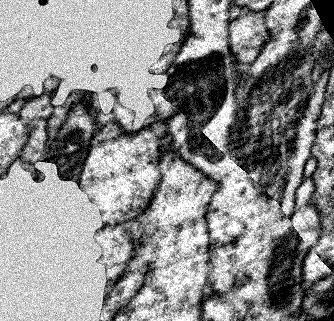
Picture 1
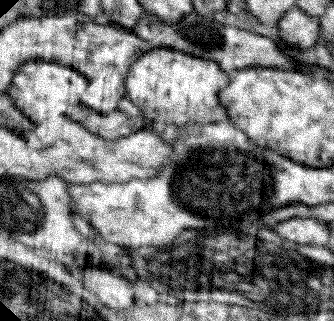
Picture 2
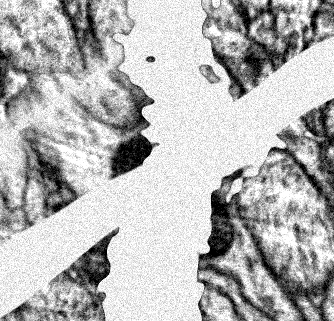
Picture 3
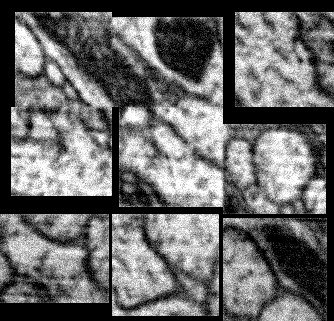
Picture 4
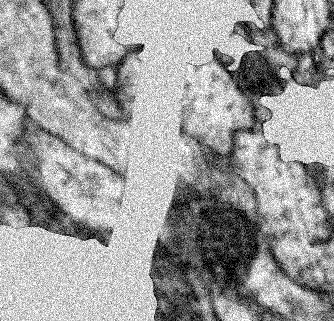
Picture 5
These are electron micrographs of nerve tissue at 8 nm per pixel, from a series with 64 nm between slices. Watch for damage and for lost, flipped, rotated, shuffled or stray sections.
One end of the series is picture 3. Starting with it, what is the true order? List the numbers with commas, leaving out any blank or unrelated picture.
3, 2, 5, 1, 4

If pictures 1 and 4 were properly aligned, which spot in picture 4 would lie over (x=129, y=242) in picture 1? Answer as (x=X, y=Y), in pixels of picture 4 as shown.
(x=236, y=313)

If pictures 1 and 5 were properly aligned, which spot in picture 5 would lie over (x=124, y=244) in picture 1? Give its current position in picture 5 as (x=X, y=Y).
(x=100, y=58)

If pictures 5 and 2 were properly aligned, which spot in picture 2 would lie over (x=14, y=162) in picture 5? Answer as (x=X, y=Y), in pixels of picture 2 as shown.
(x=74, y=234)

